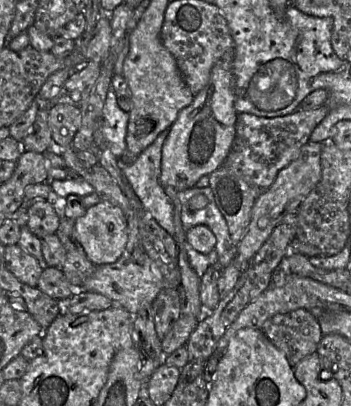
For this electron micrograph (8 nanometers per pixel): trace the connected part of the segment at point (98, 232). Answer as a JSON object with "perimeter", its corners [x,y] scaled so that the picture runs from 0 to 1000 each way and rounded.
{"perimeter":[[[285,495],[211,542],[214,579],[271,655],[319,650],[365,596],[365,554],[345,515]]]}

